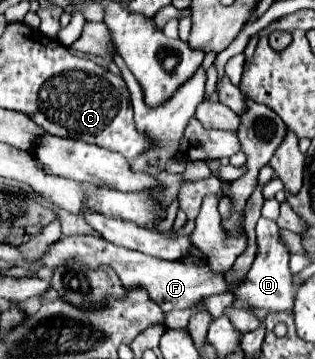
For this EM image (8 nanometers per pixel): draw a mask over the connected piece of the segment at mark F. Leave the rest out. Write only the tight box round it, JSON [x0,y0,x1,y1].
[42,235,242,311]

